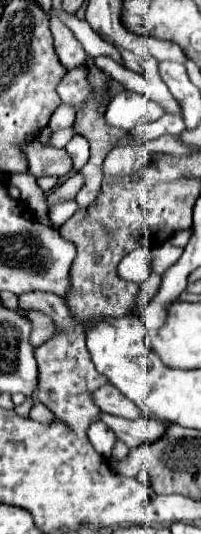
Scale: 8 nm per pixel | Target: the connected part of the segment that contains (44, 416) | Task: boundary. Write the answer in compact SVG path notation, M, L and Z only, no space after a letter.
M37 402L29 414L29 418L33 418L35 422L43 422L43 424L51 424L55 422L55 414L51 414L51 410L47 410L47 406L43 406L41 402Z

